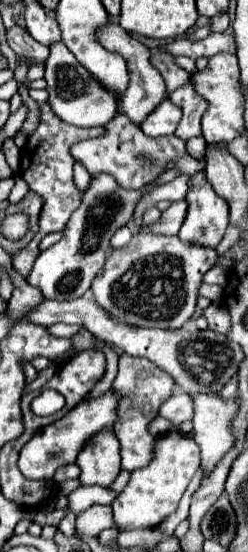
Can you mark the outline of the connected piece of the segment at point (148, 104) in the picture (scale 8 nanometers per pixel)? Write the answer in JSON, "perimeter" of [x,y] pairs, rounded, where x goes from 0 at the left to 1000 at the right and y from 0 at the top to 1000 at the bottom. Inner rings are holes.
{"perimeter":[[[472,42],[423,45],[399,56],[399,74],[440,92],[472,92],[480,100],[504,103],[512,121],[520,121],[520,154],[512,154],[512,161],[504,161],[504,168],[488,176],[488,201],[520,212],[528,223],[569,226],[669,176],[665,149],[645,132],[605,114],[605,89],[552,71],[536,71],[528,63],[512,63],[512,56],[496,56]]]}

